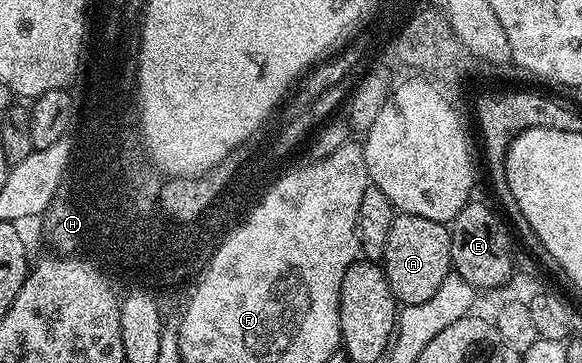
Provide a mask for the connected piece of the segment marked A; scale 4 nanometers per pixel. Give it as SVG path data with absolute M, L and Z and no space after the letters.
M395 214L392 230L388 232L388 245L380 260L394 298L402 305L420 305L436 294L444 277L452 274L450 228L447 224L428 221L428 217Z

